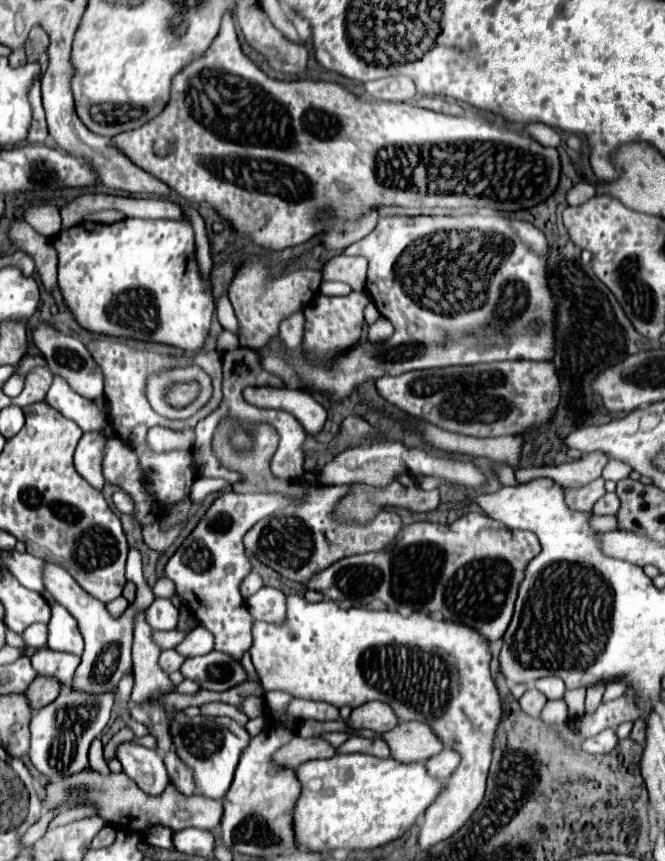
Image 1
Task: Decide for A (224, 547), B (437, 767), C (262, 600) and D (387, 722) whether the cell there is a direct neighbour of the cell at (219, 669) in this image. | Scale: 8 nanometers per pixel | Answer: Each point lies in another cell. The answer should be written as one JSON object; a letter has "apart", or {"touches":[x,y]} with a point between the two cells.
{"A":{"touches":[227,654]},"B":"apart","C":"apart","D":"apart"}

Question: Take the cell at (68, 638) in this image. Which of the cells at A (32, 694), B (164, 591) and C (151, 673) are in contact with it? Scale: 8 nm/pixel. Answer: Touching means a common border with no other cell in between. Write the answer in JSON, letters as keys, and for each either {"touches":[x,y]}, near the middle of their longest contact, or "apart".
{"A":"apart","B":"apart","C":"apart"}

